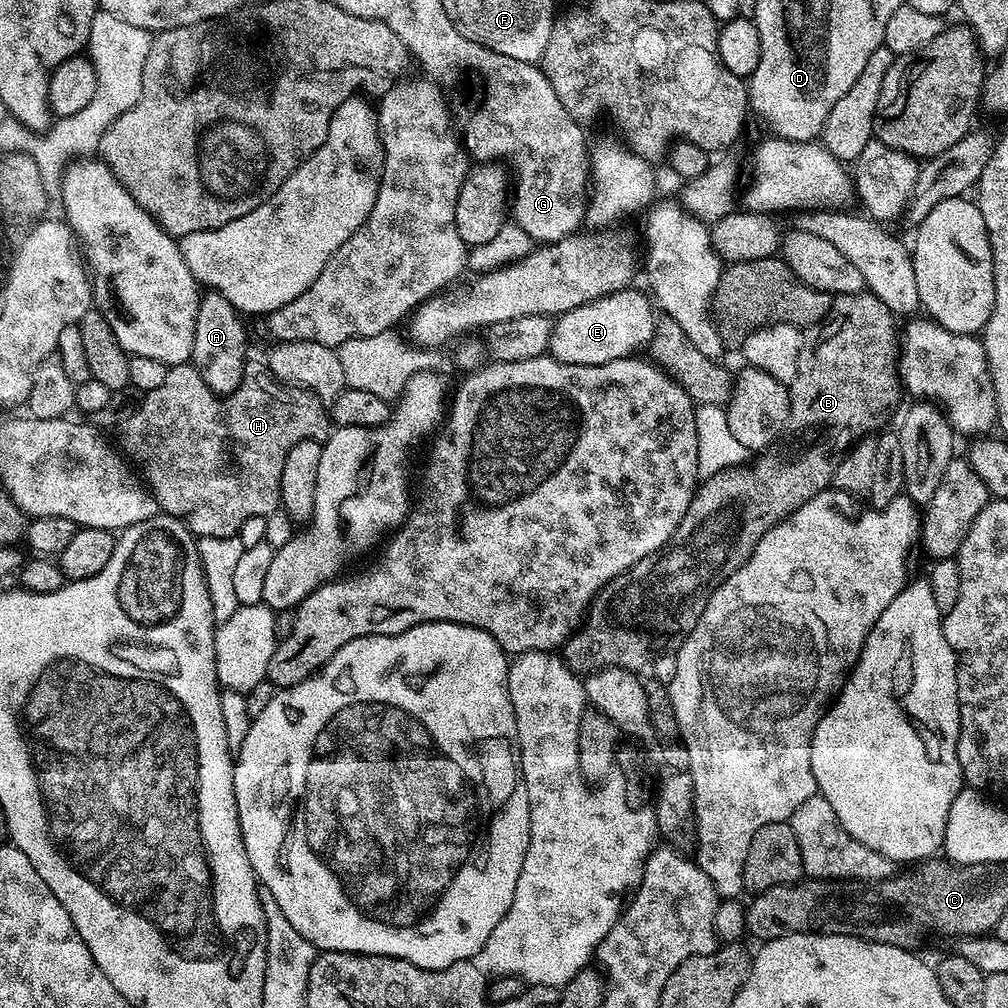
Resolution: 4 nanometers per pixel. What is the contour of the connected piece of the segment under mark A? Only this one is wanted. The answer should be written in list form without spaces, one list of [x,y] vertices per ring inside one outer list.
[[[208,290],[201,295],[198,318],[194,322],[194,350],[191,364],[196,367],[202,382],[215,396],[229,396],[242,382],[244,368],[250,362],[248,356],[248,332],[244,329],[241,313],[226,302],[222,294]]]

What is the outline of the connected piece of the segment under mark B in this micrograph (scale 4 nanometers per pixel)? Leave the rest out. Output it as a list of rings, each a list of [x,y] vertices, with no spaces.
[[[870,291],[863,292],[847,292],[844,296],[835,297],[832,301],[832,308],[826,314],[826,318],[819,324],[813,324],[811,328],[804,332],[804,341],[798,350],[798,374],[792,379],[788,397],[790,398],[790,410],[788,411],[788,419],[784,432],[784,437],[777,444],[769,443],[763,449],[764,453],[751,462],[745,463],[738,468],[723,468],[718,474],[707,477],[697,487],[696,493],[692,496],[690,506],[686,510],[686,514],[682,518],[682,522],[678,522],[678,526],[666,543],[658,549],[654,554],[650,554],[646,558],[642,558],[642,562],[638,562],[632,568],[614,578],[605,588],[600,591],[592,605],[588,607],[588,611],[580,625],[572,637],[562,646],[562,659],[573,672],[577,674],[587,674],[595,672],[598,668],[627,668],[629,670],[639,669],[639,664],[643,662],[644,655],[651,646],[654,653],[660,654],[665,650],[675,650],[690,634],[690,630],[694,630],[694,626],[698,622],[698,618],[702,618],[702,610],[706,610],[706,602],[710,598],[712,591],[718,587],[726,578],[730,578],[730,574],[734,574],[736,568],[740,568],[750,558],[750,554],[754,550],[754,546],[758,546],[758,542],[762,538],[762,534],[766,534],[775,524],[785,520],[794,510],[798,510],[798,506],[802,506],[806,502],[810,502],[810,498],[814,498],[819,492],[825,491],[831,485],[832,475],[838,466],[838,462],[852,449],[853,444],[861,438],[871,437],[873,434],[879,433],[885,427],[884,424],[892,416],[892,411],[900,404],[900,392],[902,396],[902,385],[900,382],[900,341],[898,335],[897,317],[890,311],[880,299]]]

